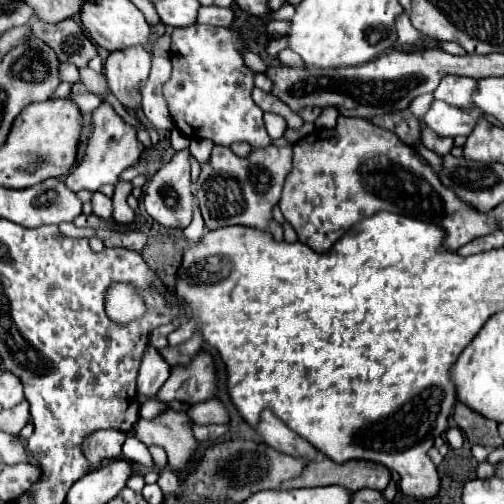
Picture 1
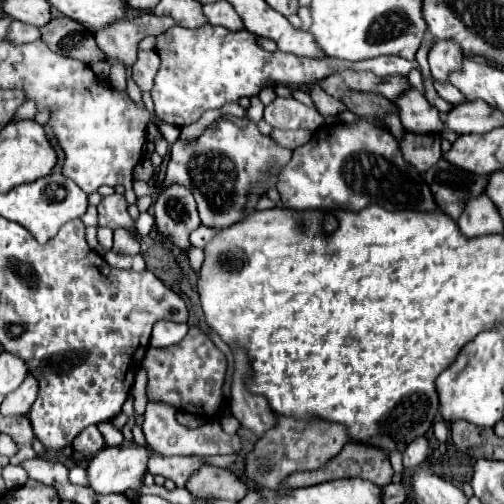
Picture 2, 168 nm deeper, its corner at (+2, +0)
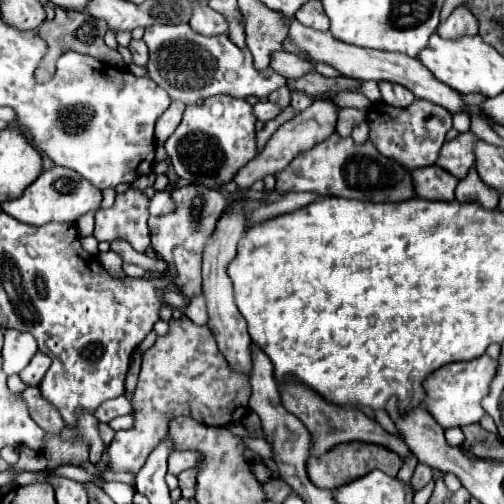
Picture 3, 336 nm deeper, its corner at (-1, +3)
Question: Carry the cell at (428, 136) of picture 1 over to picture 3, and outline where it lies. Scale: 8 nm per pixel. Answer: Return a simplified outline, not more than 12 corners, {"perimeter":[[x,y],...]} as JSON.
{"perimeter":[[381,81],[385,103],[407,107],[415,95],[407,87]]}

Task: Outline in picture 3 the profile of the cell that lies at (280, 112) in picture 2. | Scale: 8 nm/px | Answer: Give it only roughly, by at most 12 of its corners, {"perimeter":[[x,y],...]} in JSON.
{"perimeter":[[259,101],[253,105],[253,115],[259,121],[275,119],[281,109],[275,103]]}

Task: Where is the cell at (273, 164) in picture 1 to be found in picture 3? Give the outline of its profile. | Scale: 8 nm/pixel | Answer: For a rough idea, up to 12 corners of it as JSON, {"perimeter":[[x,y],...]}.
{"perimeter":[[245,99],[191,103],[163,143],[177,177],[219,189],[255,157]]}

